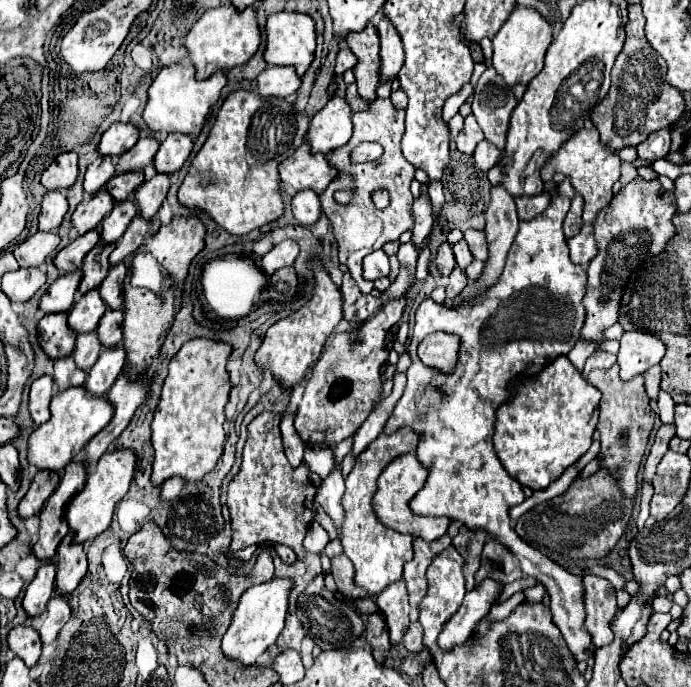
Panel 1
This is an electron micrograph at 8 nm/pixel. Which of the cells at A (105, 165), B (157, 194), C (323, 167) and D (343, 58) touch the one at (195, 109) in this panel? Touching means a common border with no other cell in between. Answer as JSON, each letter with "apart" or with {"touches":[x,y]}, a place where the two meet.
{"A":"apart","B":"apart","C":"apart","D":"apart"}

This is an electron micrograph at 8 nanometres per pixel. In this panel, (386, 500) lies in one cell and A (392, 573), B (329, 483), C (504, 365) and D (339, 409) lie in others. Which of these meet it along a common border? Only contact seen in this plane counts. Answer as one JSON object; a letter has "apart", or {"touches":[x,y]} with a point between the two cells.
{"A":{"touches":[374,494]},"B":"apart","C":{"touches":[420,489]},"D":"apart"}

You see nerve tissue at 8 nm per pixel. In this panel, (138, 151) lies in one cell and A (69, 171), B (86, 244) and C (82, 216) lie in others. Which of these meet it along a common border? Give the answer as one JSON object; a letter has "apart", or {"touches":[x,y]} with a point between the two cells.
{"A":"apart","B":"apart","C":"apart"}

